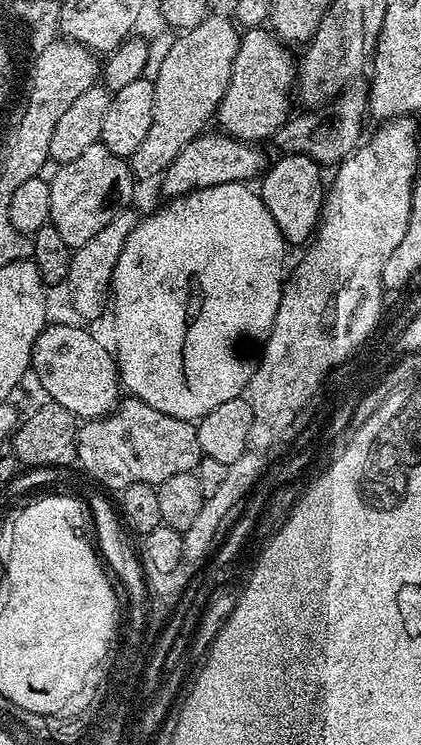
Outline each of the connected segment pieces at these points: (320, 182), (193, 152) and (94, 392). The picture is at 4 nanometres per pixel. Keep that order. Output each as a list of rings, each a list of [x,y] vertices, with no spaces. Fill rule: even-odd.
[[[290,152],[279,158],[281,160],[276,160],[273,164],[271,161],[266,171],[259,177],[258,191],[284,241],[289,245],[304,246],[316,235],[320,223],[320,211],[324,209],[326,180],[320,177],[321,165],[315,164],[308,156]]]
[[[205,131],[196,136],[174,158],[172,165],[162,173],[165,197],[175,198],[184,196],[187,192],[194,192],[197,188],[209,188],[219,184],[238,184],[252,182],[265,171],[263,147],[247,140],[235,140],[223,131]]]
[[[49,323],[40,331],[32,347],[30,368],[38,374],[48,400],[84,422],[109,415],[122,396],[113,353],[109,349],[107,352],[86,329],[72,324]]]

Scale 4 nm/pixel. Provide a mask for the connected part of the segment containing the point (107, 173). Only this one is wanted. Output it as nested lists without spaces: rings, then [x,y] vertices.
[[[102,143],[90,146],[74,162],[61,164],[55,170],[50,176],[50,222],[62,234],[62,242],[73,250],[94,238],[110,218],[125,211],[138,187],[131,163]]]

